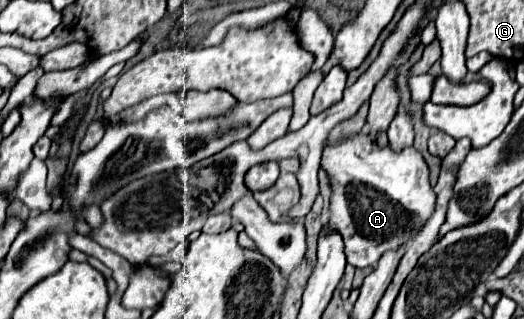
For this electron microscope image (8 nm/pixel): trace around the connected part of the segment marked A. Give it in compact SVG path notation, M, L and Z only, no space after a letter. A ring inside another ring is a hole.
M364 132L352 134L350 138L342 138L338 144L328 144L328 142L324 144L322 168L328 172L328 180L332 188L330 218L326 228L342 236L346 260L354 268L374 266L384 252L394 250L404 242L410 242L416 234L414 230L424 226L426 218L430 216L430 210L434 210L434 192L428 182L428 166L422 154L416 152L414 146L394 152L390 146L380 148L370 134Z

